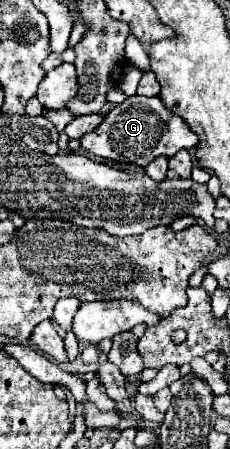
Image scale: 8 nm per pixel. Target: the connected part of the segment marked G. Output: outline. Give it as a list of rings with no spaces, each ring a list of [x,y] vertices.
[[[128,97],[124,103],[116,105],[100,127],[80,139],[80,147],[96,157],[106,157],[114,163],[132,163],[146,167],[146,163],[156,157],[172,157],[180,149],[194,149],[198,145],[198,135],[184,123],[182,117],[166,111],[160,97]]]

